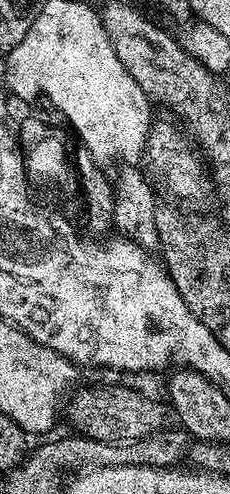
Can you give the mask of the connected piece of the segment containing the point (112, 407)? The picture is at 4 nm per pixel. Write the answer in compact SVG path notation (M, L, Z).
M104 383L101 387L84 387L68 403L68 419L73 428L88 439L113 443L127 439L143 439L145 435L161 430L164 423L163 402L143 399L132 387L120 383Z

